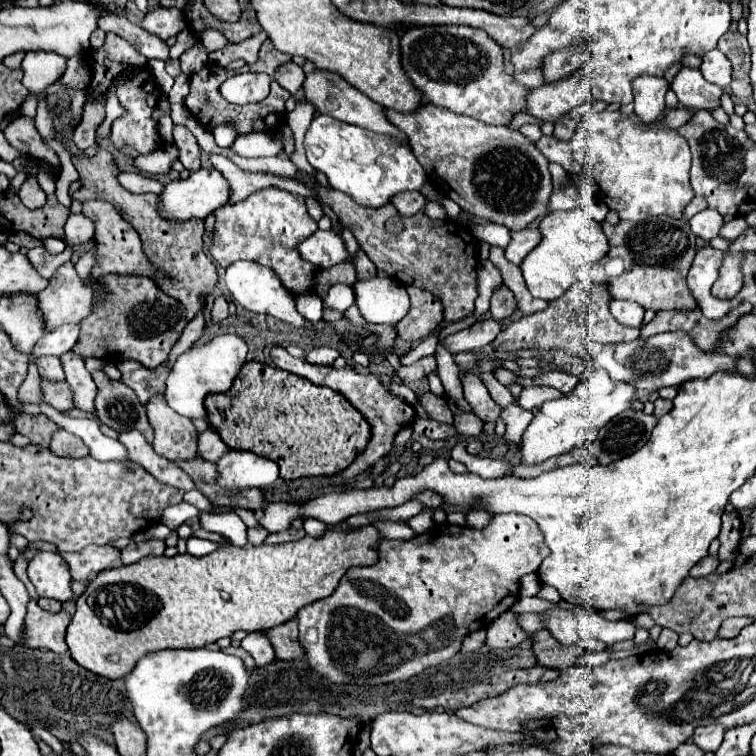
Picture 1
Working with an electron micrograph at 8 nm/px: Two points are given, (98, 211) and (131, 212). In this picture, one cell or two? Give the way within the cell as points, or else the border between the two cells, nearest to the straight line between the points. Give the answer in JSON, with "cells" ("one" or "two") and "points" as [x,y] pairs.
{"cells":"two","points":[[82,202],[86,200],[101,200],[108,201],[112,206],[115,206],[120,216],[126,222],[129,222],[139,234],[145,257],[152,263]]}

